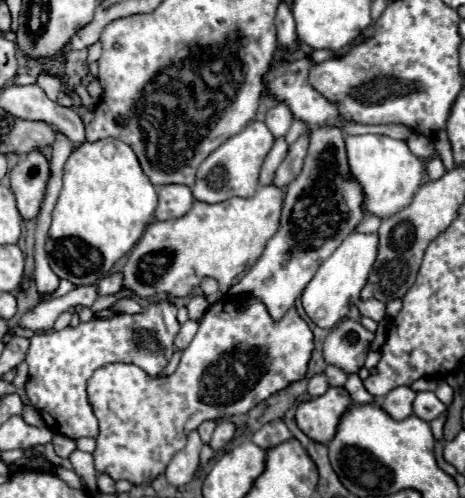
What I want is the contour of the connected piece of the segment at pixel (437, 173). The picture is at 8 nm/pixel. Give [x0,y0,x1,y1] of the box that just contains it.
[422,158,446,180]

